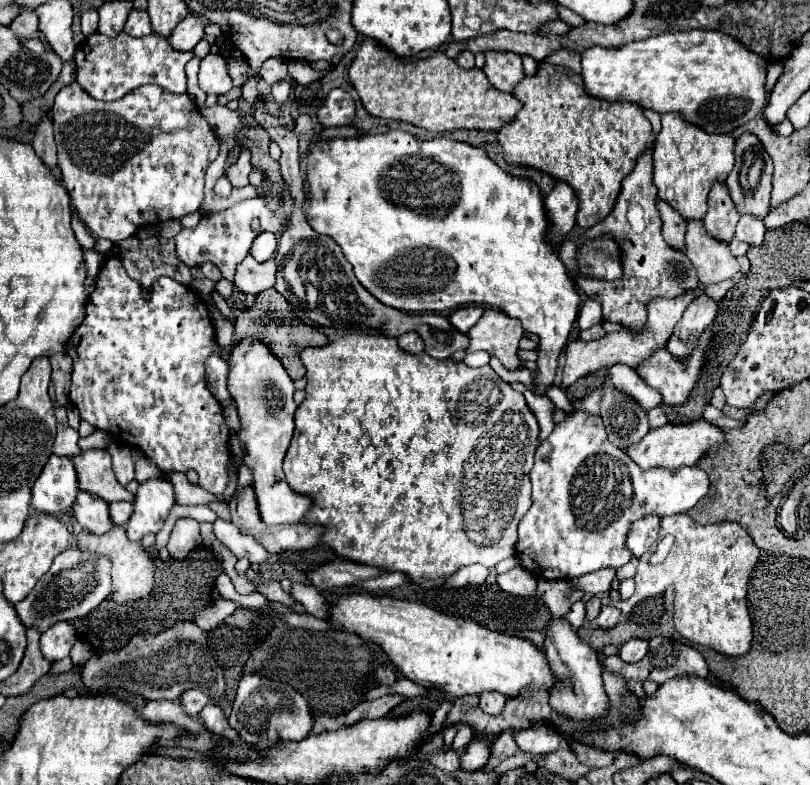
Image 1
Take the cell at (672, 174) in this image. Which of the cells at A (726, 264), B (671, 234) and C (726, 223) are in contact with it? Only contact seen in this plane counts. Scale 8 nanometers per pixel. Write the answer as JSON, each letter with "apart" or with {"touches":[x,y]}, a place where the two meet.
{"A":{"touches":[694,219]},"B":{"touches":[673,209]},"C":{"touches":[708,193]}}

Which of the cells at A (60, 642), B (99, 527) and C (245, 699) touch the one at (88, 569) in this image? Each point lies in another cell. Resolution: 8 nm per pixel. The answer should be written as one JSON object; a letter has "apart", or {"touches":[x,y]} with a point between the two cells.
{"A":{"touches":[56,623]},"B":"apart","C":"apart"}

